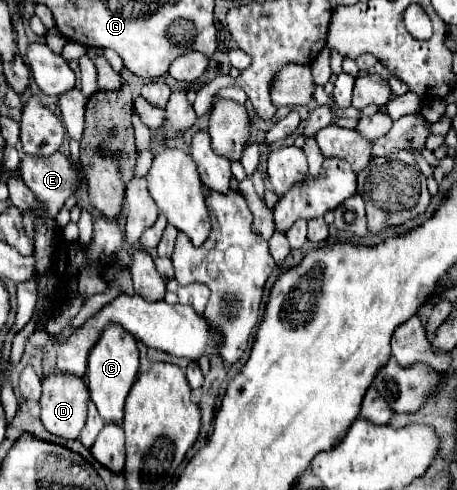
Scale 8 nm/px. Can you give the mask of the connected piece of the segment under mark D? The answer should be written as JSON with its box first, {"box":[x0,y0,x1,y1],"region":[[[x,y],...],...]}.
{"box":[40,371,90,441],"region":[[[58,371],[54,375],[48,375],[46,379],[42,379],[42,397],[40,397],[44,427],[56,437],[62,437],[68,441],[78,441],[80,431],[86,425],[88,401],[90,401],[90,393],[88,393],[88,385],[84,379],[66,375],[66,373],[58,373]]]}

